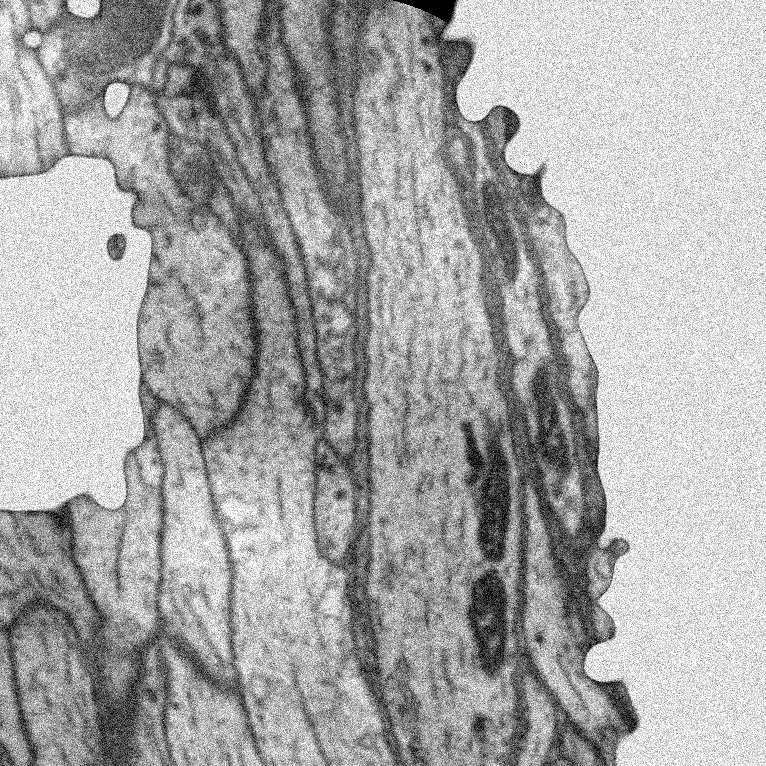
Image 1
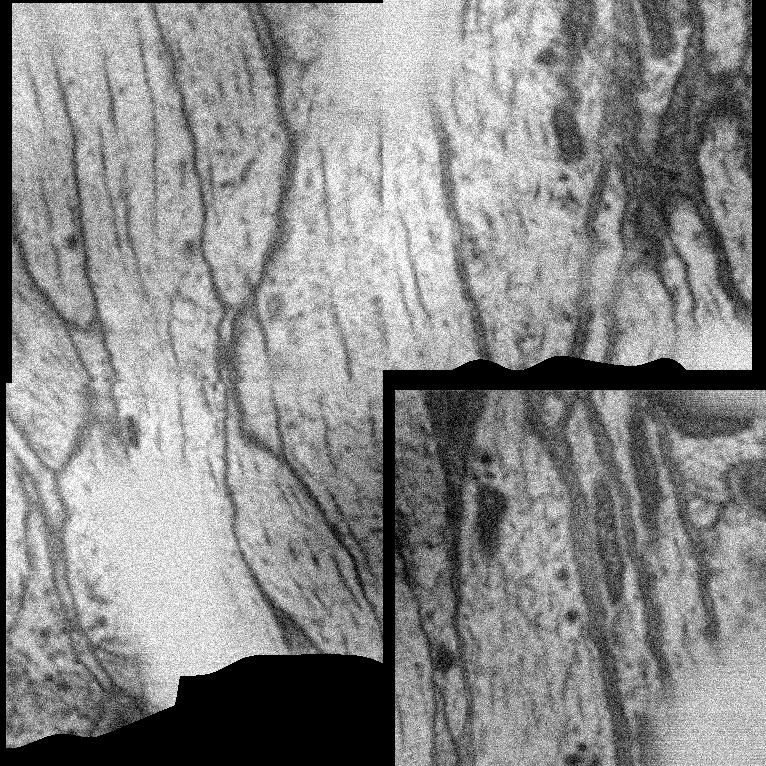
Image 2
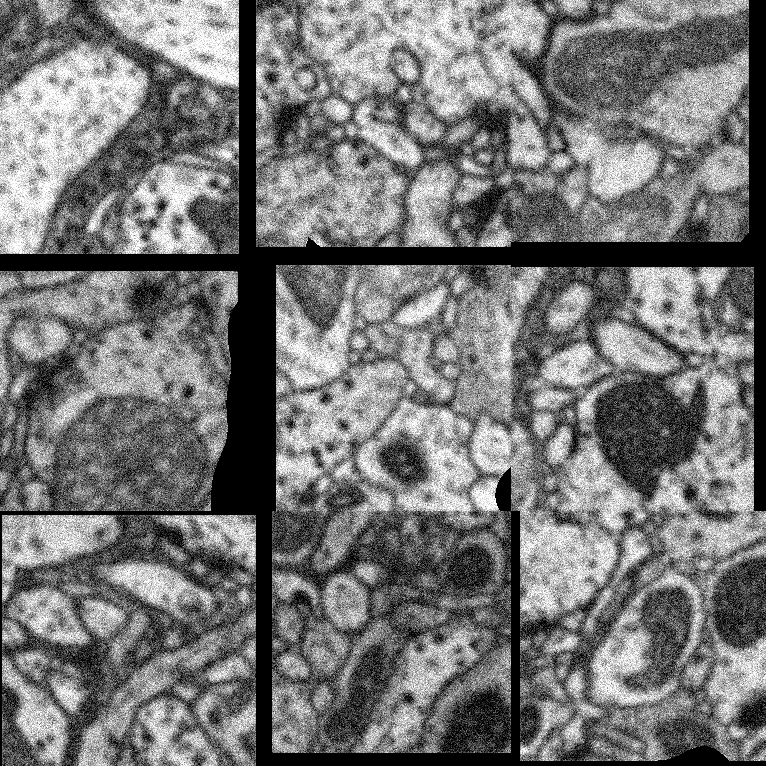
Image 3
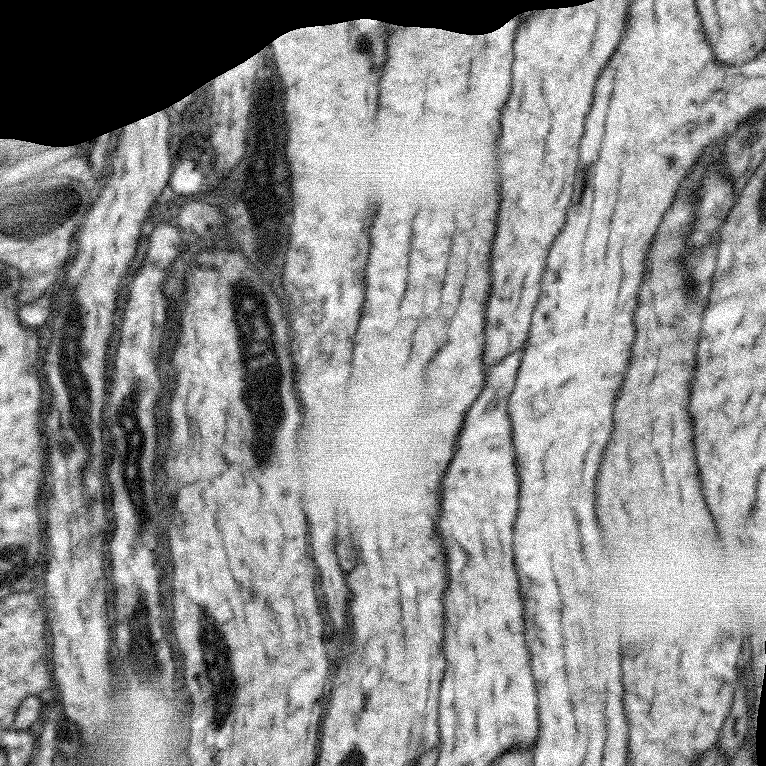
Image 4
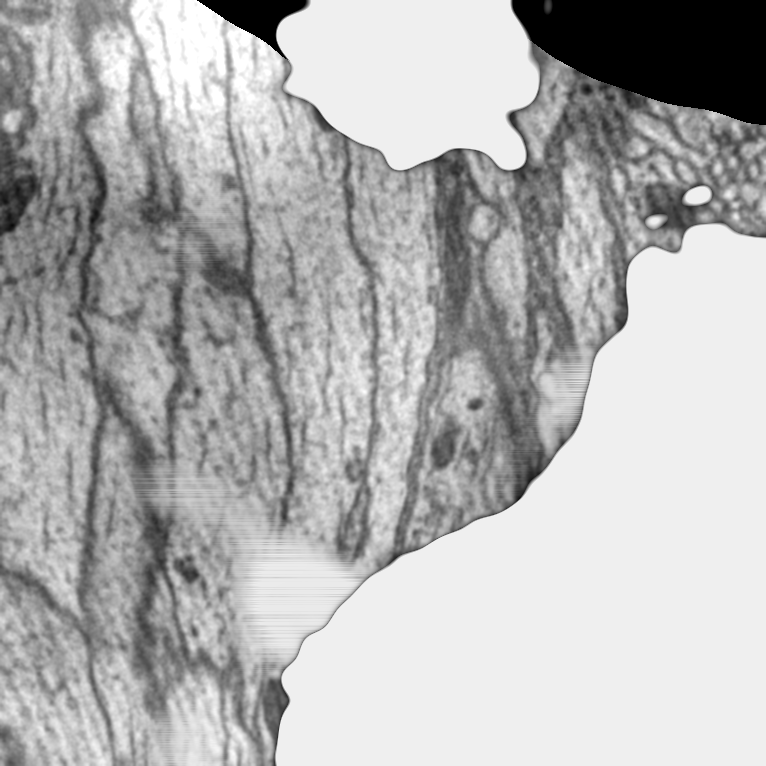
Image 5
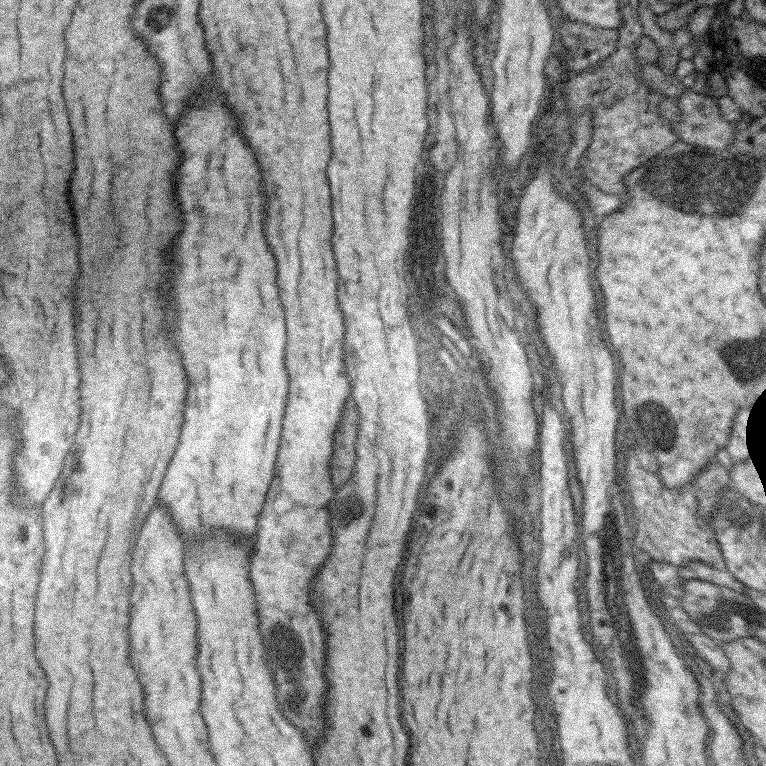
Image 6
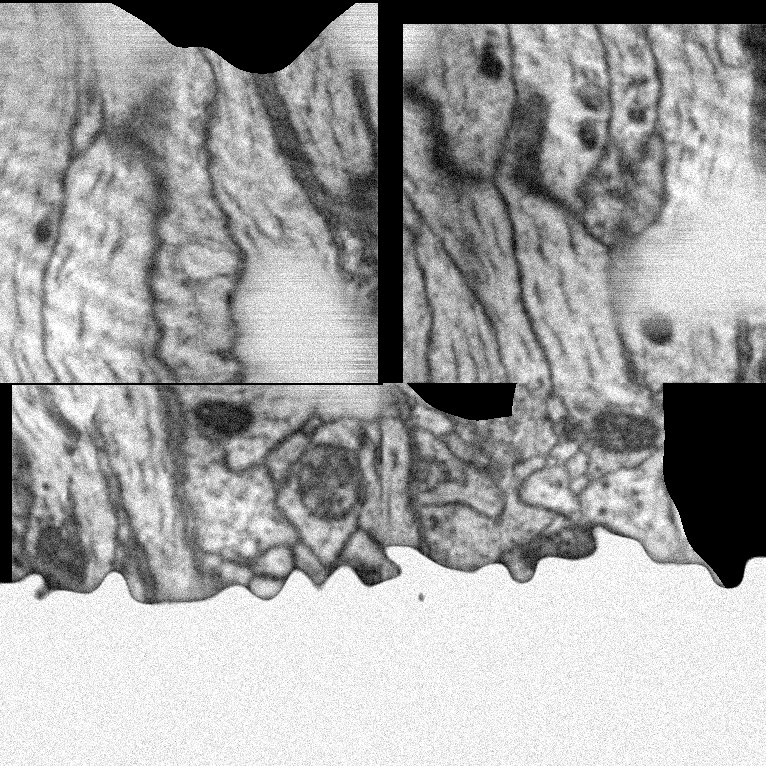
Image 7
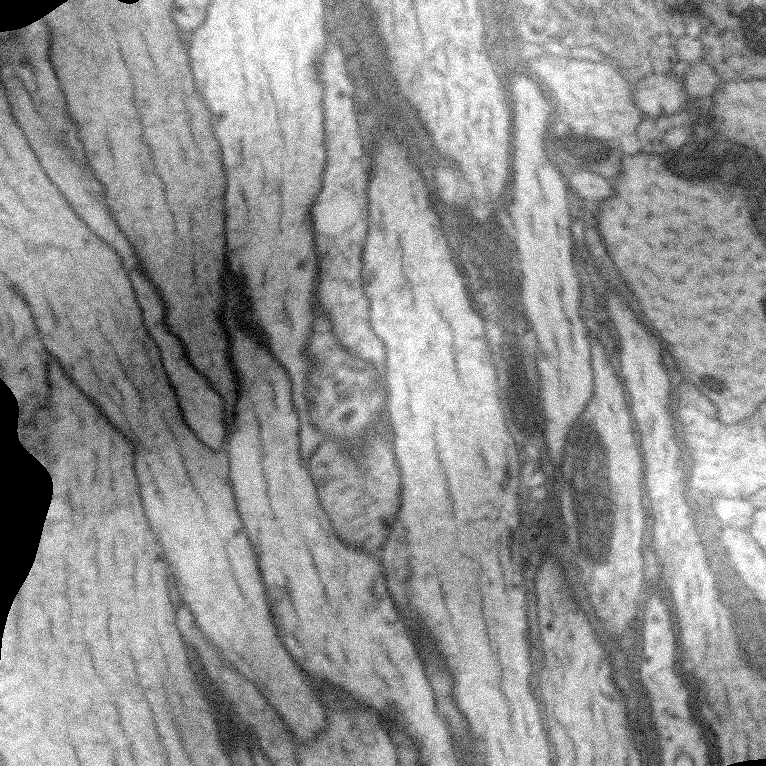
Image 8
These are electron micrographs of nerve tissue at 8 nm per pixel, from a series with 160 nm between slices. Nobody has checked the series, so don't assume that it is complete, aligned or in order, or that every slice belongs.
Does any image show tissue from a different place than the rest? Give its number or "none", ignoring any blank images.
3

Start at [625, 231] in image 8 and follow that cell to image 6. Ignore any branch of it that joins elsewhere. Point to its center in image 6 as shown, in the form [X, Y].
[682, 251]

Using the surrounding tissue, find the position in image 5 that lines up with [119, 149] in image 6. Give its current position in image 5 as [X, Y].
[154, 182]

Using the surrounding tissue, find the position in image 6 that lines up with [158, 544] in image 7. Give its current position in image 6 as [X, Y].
[578, 520]

